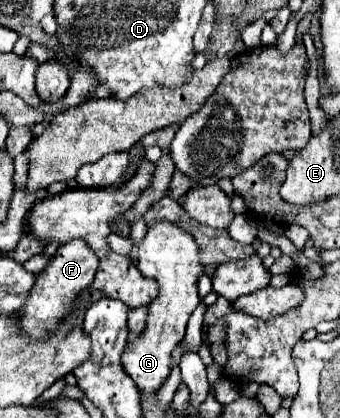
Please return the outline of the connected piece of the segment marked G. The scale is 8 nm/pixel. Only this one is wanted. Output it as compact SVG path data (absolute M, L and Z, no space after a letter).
M168 221L154 223L148 229L138 247L138 255L138 269L142 275L158 283L158 297L148 305L144 333L136 343L126 345L122 353L122 367L134 379L142 395L152 395L166 383L172 367L172 349L184 339L186 323L200 303L198 275L204 269L200 267L200 253L192 235Z

